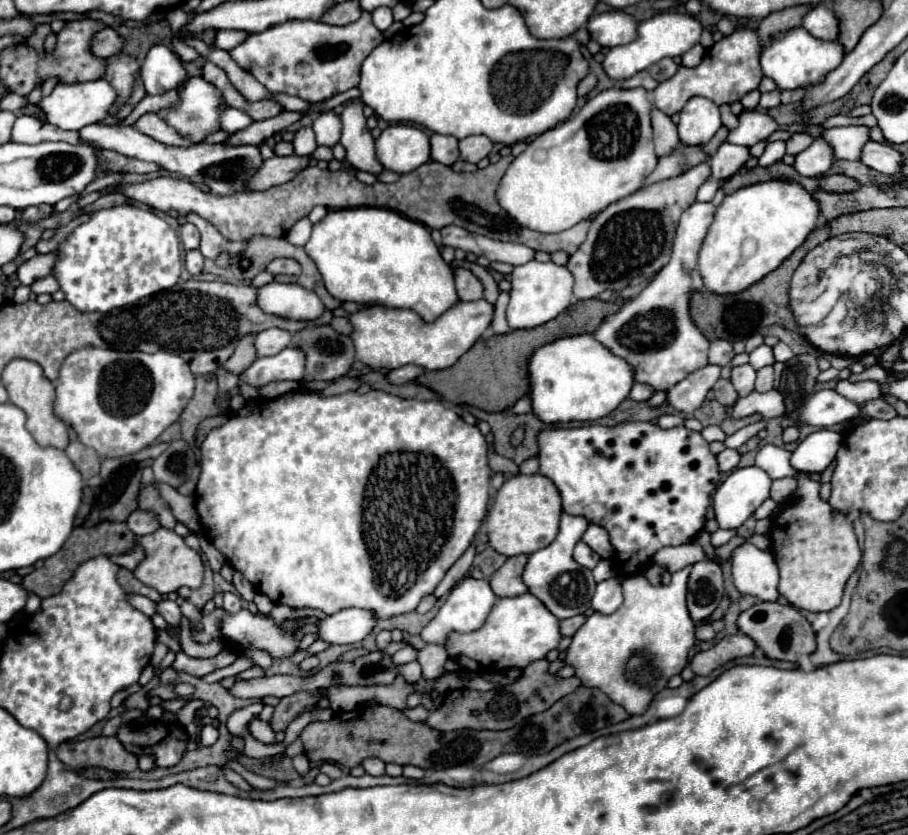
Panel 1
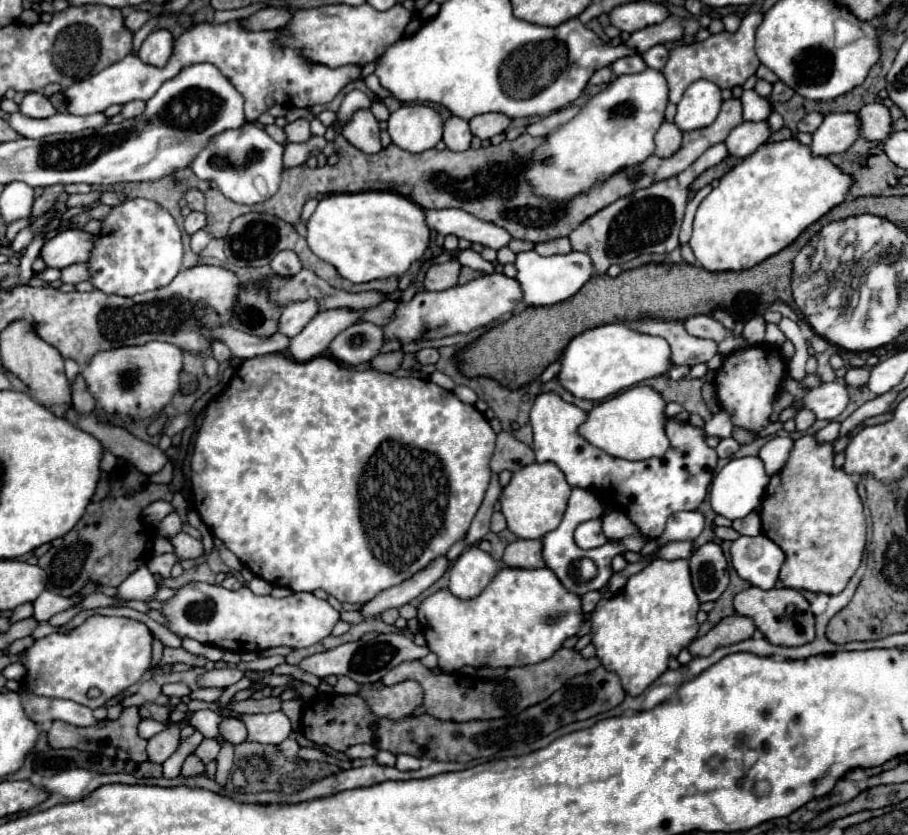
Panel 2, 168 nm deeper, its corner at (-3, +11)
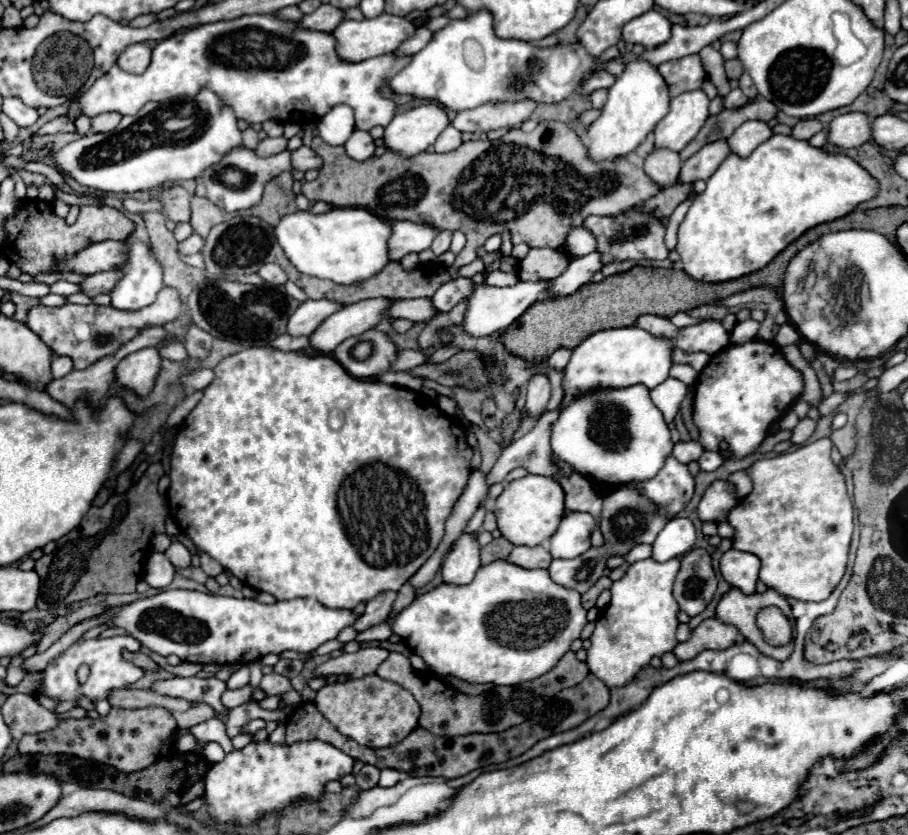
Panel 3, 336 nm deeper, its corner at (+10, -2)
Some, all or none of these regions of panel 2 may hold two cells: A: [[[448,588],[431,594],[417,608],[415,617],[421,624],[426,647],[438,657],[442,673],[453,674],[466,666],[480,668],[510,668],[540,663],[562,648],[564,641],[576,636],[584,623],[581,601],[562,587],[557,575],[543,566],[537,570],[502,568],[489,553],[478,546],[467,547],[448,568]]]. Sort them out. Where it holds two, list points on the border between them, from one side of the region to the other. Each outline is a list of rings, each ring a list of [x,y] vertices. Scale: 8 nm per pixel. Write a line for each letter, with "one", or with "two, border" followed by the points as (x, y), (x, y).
A: two, border (501, 567), (492, 577), (492, 581), (475, 597), (462, 601), (454, 596), (448, 588)

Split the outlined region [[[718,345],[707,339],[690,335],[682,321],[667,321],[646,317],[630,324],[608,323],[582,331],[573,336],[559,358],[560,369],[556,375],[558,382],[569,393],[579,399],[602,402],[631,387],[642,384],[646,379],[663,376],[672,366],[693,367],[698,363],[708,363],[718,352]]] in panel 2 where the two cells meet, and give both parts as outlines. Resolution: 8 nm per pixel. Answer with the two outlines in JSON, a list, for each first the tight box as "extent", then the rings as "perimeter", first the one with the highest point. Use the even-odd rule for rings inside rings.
[{"extent":[628,317,718,367],"perimeter":[[[646,317],[628,324],[630,329],[637,331],[637,333],[644,333],[645,335],[652,335],[662,337],[669,343],[670,347],[670,363],[672,366],[693,367],[698,363],[708,363],[718,352],[718,345],[710,342],[707,339],[700,339],[694,335],[690,335],[685,329],[682,321],[667,321],[662,319],[655,319],[654,317]]]},{"extent":[558,323,670,402],"perimeter":[[[608,323],[573,336],[561,353],[558,382],[579,399],[602,402],[646,379],[663,376],[669,368],[670,347],[662,337],[637,333],[625,323]]]}]

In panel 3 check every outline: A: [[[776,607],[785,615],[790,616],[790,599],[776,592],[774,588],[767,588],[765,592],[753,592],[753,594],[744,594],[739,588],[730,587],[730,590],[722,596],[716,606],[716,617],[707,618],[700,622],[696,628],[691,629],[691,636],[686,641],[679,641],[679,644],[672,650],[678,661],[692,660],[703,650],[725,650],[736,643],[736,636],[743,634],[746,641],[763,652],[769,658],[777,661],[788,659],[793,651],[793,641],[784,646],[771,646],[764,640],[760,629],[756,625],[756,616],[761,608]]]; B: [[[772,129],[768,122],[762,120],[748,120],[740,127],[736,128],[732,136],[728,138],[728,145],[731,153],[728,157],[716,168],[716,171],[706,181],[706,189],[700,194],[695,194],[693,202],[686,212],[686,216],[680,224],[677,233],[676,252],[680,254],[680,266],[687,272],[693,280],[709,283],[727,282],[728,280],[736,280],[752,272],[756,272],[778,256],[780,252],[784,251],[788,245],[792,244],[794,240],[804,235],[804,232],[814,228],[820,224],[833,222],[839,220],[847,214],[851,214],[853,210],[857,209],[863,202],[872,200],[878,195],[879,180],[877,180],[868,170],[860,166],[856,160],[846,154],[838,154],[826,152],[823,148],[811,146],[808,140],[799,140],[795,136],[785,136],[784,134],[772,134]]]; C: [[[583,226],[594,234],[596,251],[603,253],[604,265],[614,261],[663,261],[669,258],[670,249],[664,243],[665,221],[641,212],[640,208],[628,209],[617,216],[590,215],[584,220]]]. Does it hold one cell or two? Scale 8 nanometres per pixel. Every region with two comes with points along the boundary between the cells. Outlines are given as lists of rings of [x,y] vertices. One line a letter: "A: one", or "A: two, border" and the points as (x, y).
A: two, border (715, 617), (726, 623), (731, 623), (739, 632)
B: two, border (773, 134), (745, 156), (733, 151), (731, 152)
C: one

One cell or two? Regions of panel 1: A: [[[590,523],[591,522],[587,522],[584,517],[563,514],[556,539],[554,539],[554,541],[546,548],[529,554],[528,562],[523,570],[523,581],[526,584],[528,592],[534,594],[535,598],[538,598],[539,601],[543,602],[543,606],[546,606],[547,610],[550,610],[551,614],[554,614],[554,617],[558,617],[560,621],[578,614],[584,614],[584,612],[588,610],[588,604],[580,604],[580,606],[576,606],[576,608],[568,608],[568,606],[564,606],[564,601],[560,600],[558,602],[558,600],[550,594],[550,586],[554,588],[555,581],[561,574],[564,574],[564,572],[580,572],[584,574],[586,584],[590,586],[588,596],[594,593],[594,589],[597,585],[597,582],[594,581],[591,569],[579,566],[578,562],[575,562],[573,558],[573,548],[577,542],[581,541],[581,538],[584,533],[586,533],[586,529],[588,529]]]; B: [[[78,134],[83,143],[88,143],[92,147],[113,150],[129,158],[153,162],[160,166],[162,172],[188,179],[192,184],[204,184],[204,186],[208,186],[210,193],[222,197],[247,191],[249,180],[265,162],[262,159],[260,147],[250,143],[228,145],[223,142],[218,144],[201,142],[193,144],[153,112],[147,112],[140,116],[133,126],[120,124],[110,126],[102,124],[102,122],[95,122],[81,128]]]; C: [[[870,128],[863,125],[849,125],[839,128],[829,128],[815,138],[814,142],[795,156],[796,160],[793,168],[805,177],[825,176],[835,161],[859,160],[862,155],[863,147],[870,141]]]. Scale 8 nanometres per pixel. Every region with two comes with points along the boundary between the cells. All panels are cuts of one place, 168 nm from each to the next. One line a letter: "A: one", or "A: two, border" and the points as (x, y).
A: one
B: two, border (133, 127), (167, 145), (185, 146), (193, 144)
C: two, border (820, 137), (823, 137), (830, 144), (835, 160)

